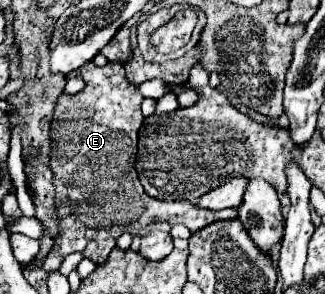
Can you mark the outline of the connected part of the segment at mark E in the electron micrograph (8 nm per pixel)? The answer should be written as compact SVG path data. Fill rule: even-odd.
M87 62L79 70L81 78L85 80L85 88L77 94L61 94L55 102L53 122L51 122L51 154L49 166L53 172L53 186L55 186L55 210L59 218L59 234L55 244L45 260L45 270L57 270L63 258L71 252L81 252L85 258L93 260L95 264L103 264L109 256L111 248L115 246L117 238L123 232L137 234L139 230L147 228L155 222L167 224L185 224L191 232L201 230L209 222L237 218L235 208L225 210L203 210L191 202L165 202L147 196L143 190L137 170L135 170L135 154L137 154L137 132L143 124L141 102L143 96L137 88L125 78L125 70L121 62L109 62L107 66L99 68L93 62Z

